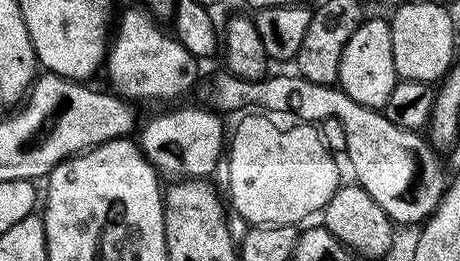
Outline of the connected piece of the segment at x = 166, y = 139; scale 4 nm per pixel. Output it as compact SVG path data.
M171 109L168 113L149 118L144 125L142 122L137 133L137 144L160 178L207 179L218 165L220 168L225 153L224 118L208 109Z

